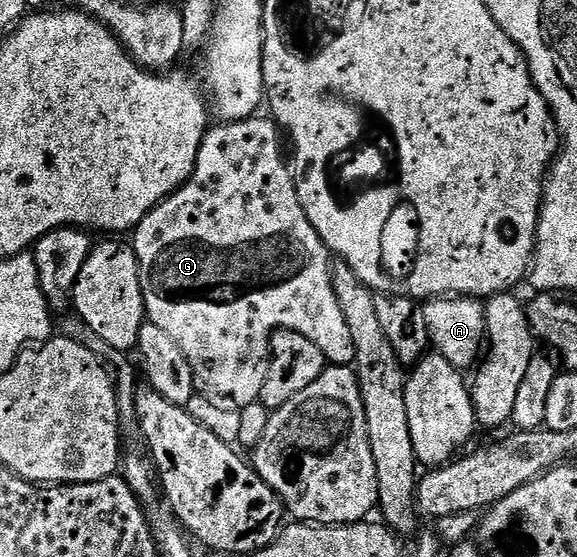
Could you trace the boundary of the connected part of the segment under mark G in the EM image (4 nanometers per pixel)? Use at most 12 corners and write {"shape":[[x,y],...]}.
{"shape":[[213,124],[130,237],[147,320],[259,402],[272,337],[351,366],[272,125]]}

